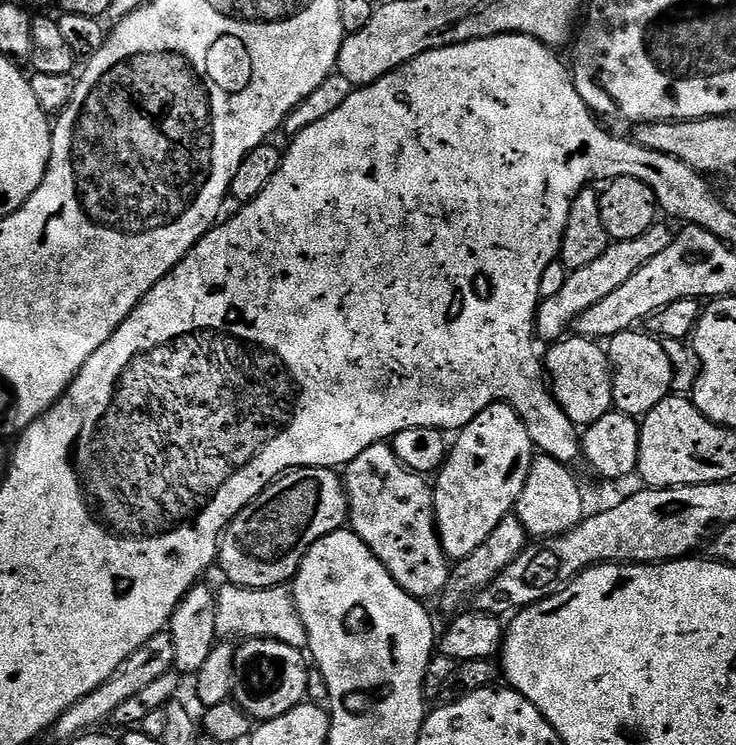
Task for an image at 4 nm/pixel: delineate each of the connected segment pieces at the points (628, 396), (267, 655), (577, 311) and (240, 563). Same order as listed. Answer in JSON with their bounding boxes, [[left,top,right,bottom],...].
[[607,331,672,418],[232,638,310,722],[536,222,673,342],[218,468,348,588]]

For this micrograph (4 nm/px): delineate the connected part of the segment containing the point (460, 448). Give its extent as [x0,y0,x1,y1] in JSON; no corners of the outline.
[432,404,534,561]

